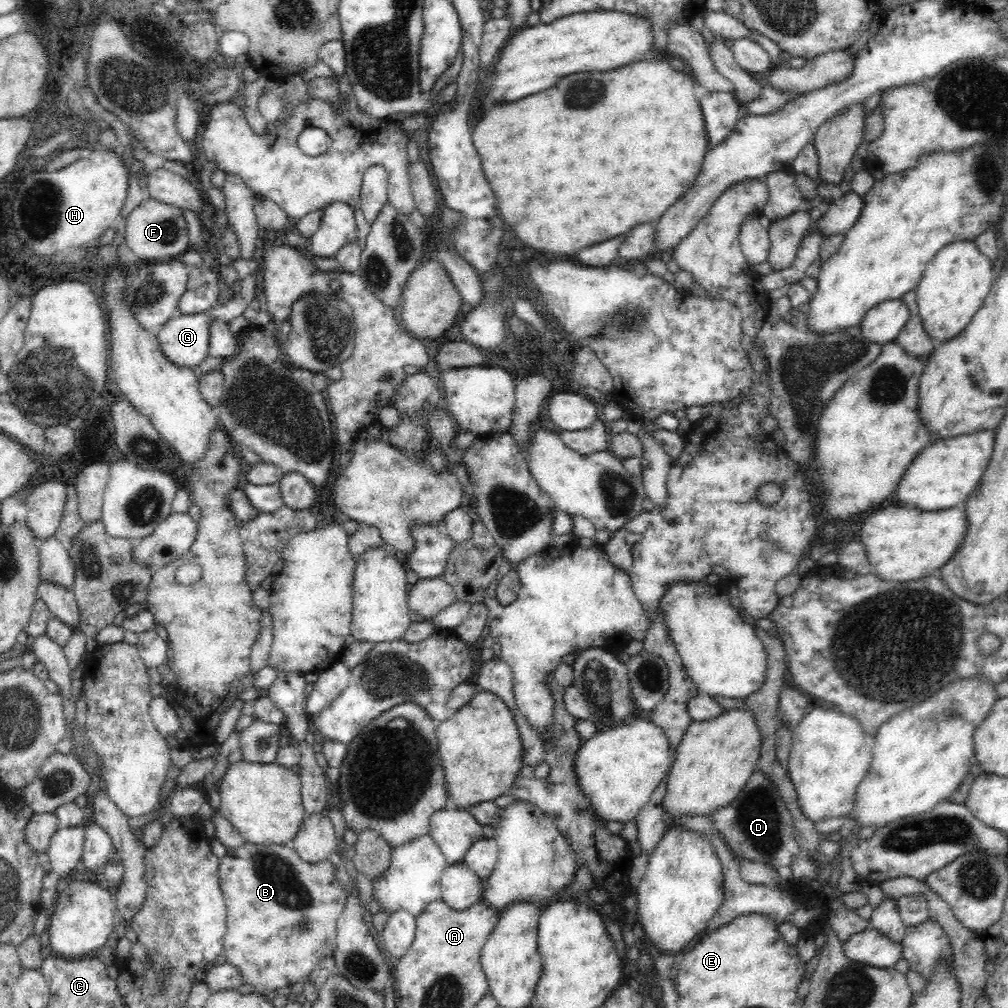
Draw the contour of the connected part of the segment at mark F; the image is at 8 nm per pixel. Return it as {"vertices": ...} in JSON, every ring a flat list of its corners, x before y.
{"vertices":[[151,196,148,200,142,200,127,216,124,241,145,263,176,258,190,248,188,237,188,226,182,215,182,209,160,202]]}

